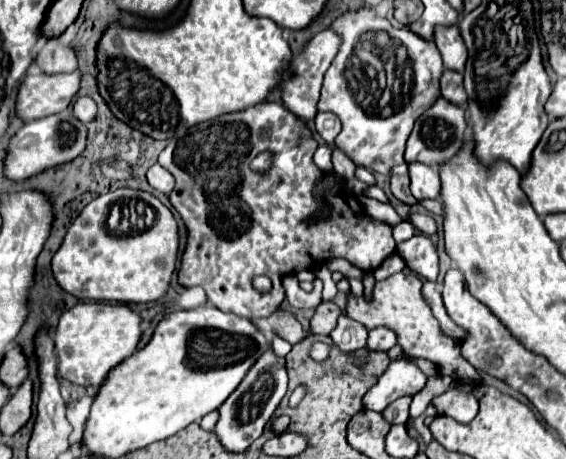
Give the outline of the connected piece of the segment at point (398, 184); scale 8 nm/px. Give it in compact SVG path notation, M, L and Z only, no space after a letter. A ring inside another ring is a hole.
M392 175L392 193L394 197L398 197L400 201L408 203L408 205L414 205L418 203L412 195L410 195L410 177L408 175Z

